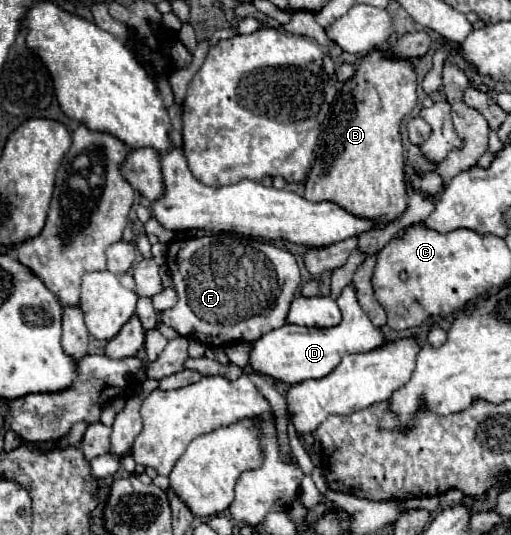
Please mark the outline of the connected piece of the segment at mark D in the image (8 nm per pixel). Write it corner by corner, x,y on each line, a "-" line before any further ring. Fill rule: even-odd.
337,300
343,310
343,322
333,328
307,328
285,324
277,330
267,332
263,338
253,342
253,352
249,364
253,370
283,380
287,384
299,384
309,378
327,376
345,354
353,352
369,352
387,342
385,334
371,324
361,306
353,306
353,300

